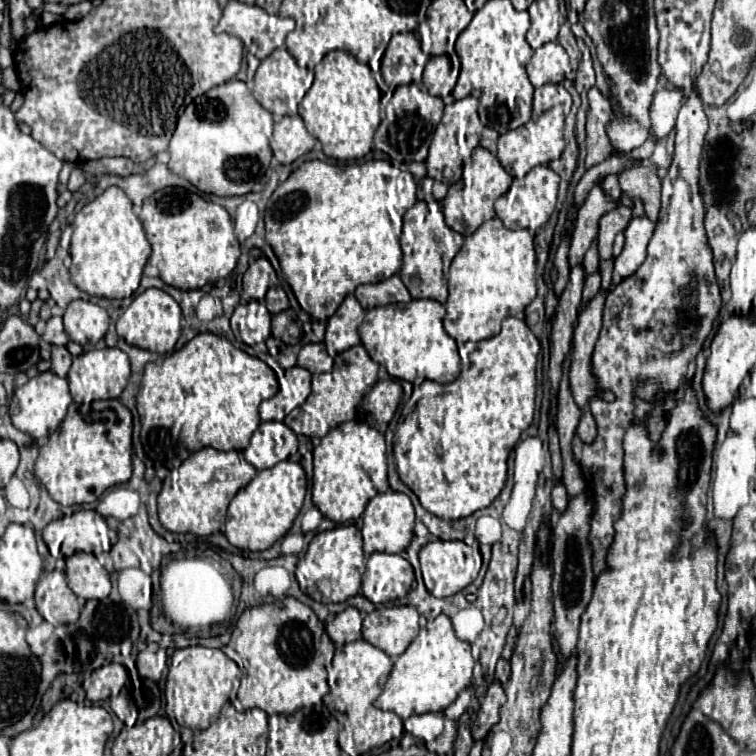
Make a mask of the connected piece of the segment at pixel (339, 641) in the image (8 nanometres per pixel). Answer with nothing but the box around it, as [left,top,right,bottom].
[327,607,363,647]

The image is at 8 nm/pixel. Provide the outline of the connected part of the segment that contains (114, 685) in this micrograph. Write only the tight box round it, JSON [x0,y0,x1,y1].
[83,663,127,701]

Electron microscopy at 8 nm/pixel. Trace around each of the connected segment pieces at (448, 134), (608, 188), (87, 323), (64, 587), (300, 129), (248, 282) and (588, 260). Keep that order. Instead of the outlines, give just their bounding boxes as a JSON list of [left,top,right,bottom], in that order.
[[425,97,483,185],[601,175,623,199],[63,299,109,351],[35,571,81,625],[269,115,315,165],[240,257,278,304],[583,243,599,275]]

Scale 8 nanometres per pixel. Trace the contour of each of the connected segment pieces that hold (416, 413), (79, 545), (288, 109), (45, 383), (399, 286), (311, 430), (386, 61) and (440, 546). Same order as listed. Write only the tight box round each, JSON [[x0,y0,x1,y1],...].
[[393,317,539,519],[43,509,113,559],[253,47,314,119],[9,371,73,439],[355,275,411,309],[285,345,379,437],[381,33,429,89],[419,541,482,597]]

